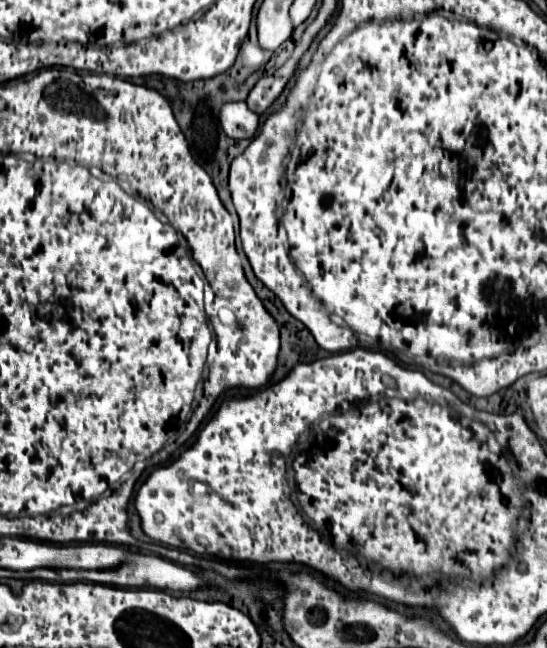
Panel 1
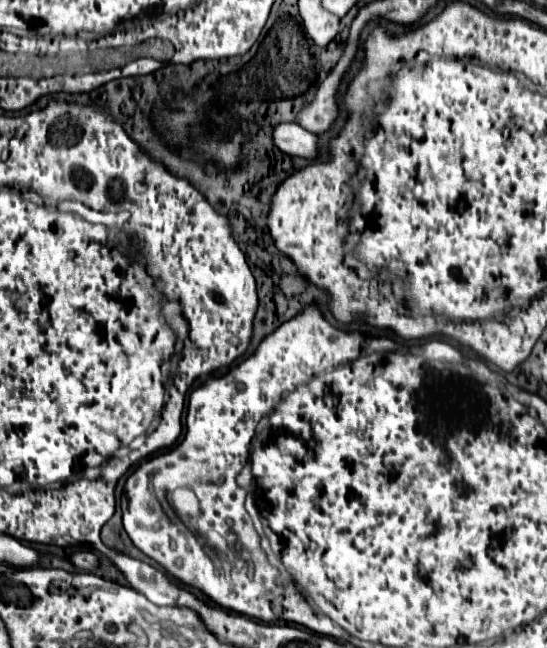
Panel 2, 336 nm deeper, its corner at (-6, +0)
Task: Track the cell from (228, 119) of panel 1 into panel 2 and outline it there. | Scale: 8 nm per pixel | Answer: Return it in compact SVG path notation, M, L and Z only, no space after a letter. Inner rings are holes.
M296 122L278 124L276 130L274 130L274 144L290 156L302 156L302 158L308 158L308 160L314 160L314 158L320 156L318 136L304 130Z

